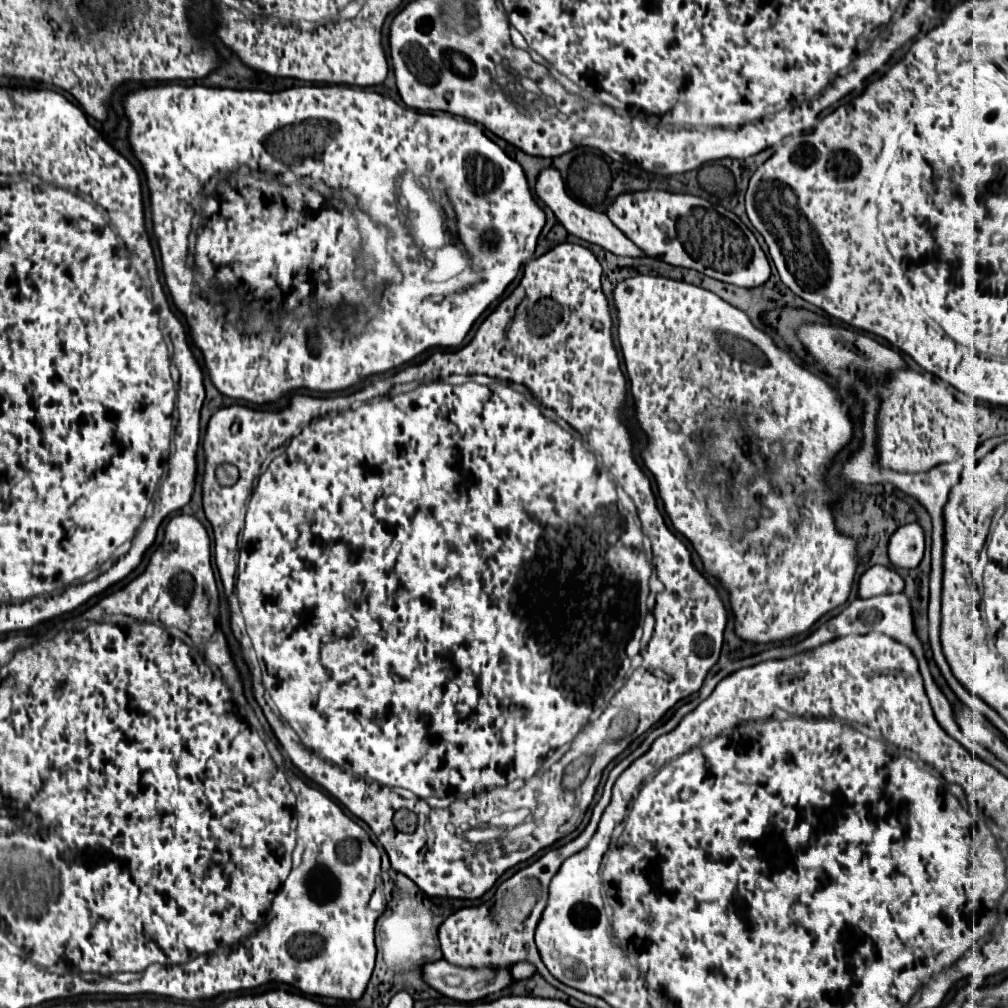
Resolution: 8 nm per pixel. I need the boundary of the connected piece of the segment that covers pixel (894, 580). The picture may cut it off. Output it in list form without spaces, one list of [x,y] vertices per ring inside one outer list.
[[[872,566],[868,568],[858,586],[860,598],[872,598],[880,594],[892,594],[904,590],[904,578],[890,566]]]

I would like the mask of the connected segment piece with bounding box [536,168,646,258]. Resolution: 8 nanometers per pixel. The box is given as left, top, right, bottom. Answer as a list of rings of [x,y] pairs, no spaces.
[[[546,168],[546,170],[540,172],[538,182],[536,182],[536,194],[540,196],[540,200],[542,200],[546,206],[552,208],[552,212],[554,212],[556,218],[558,218],[558,222],[560,222],[572,236],[582,238],[582,240],[586,240],[586,242],[590,242],[590,244],[598,244],[598,246],[602,246],[604,250],[608,250],[608,252],[612,252],[612,254],[616,254],[616,256],[630,256],[630,258],[644,258],[644,256],[646,256],[632,240],[628,240],[628,238],[612,224],[612,220],[610,220],[604,212],[596,212],[596,210],[592,210],[592,208],[588,208],[588,206],[578,204],[576,200],[572,200],[572,198],[566,194],[566,190],[564,190],[564,180],[562,180],[562,176],[560,176],[558,170]]]

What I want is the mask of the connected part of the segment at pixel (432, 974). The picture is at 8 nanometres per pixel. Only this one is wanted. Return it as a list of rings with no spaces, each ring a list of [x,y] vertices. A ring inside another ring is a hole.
[[[446,960],[424,966],[424,980],[444,996],[458,1002],[474,1002],[500,992],[514,982],[510,968],[460,968]]]

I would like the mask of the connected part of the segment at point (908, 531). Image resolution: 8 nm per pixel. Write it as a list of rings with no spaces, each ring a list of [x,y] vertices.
[[[918,522],[906,524],[892,534],[888,546],[890,562],[896,568],[916,568],[924,556],[924,530]]]

